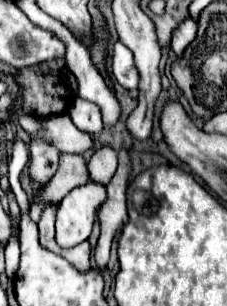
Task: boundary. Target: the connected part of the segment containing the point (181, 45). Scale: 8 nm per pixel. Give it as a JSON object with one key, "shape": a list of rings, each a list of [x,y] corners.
{"shape":[[[188,18],[186,22],[182,22],[172,36],[172,50],[176,52],[176,56],[182,56],[182,52],[186,50],[186,46],[194,40],[198,30],[198,24],[194,22],[194,18]]]}

